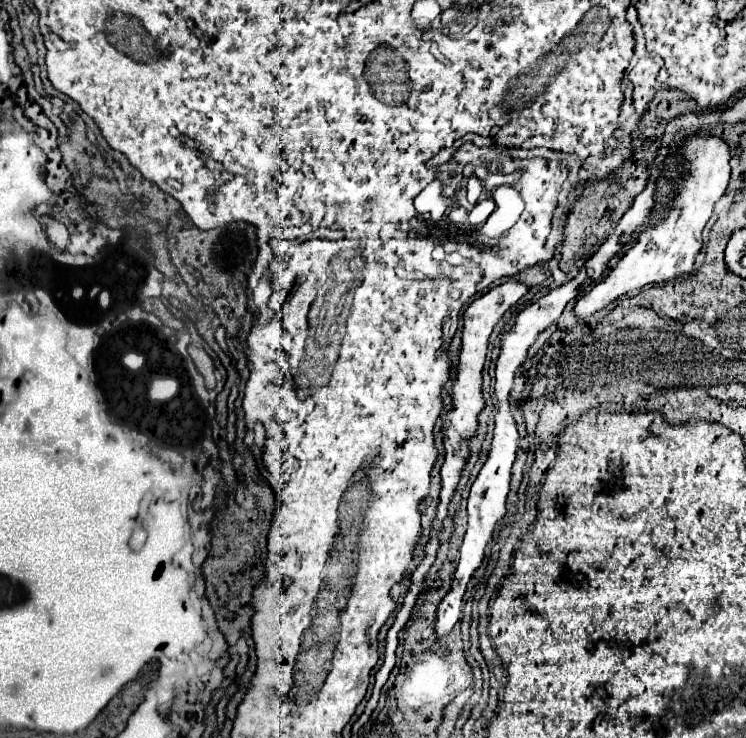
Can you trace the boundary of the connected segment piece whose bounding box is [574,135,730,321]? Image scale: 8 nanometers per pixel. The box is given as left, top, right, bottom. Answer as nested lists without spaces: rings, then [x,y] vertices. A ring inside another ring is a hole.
[[[698,135],[698,137],[692,137],[692,139],[686,139],[684,141],[684,147],[680,151],[682,159],[680,159],[680,173],[686,175],[686,179],[680,183],[680,191],[676,195],[676,199],[672,201],[672,205],[676,209],[672,209],[668,213],[668,217],[664,221],[660,221],[658,225],[654,227],[648,227],[646,231],[640,233],[636,245],[632,245],[624,257],[618,261],[618,265],[614,269],[610,269],[610,273],[586,295],[582,295],[574,307],[574,317],[578,321],[584,321],[592,315],[596,315],[598,311],[602,311],[606,305],[610,305],[612,301],[616,301],[618,297],[626,295],[630,289],[640,289],[640,287],[646,287],[646,285],[662,285],[670,279],[676,279],[680,275],[688,275],[694,271],[694,261],[702,249],[702,229],[704,225],[708,223],[708,219],[712,217],[712,209],[716,205],[716,201],[724,195],[726,187],[728,187],[728,179],[730,179],[730,153],[728,153],[728,145],[718,139],[718,137],[704,137],[704,135]]]

